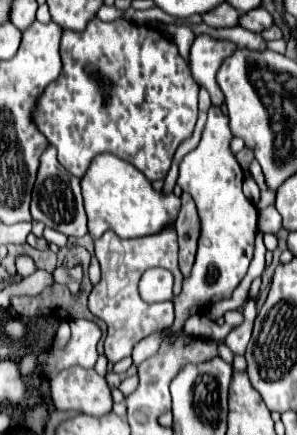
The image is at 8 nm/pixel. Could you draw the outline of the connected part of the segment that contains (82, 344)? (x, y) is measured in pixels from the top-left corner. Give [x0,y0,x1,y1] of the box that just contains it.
[40,320,100,378]

